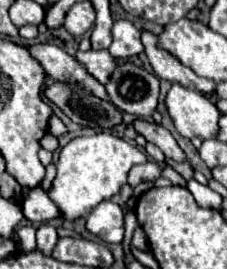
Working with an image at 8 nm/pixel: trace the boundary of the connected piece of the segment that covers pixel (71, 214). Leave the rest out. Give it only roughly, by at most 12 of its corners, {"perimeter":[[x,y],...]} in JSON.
{"perimeter":[[114,134],[60,150],[48,196],[62,218],[118,194],[144,152]]}

